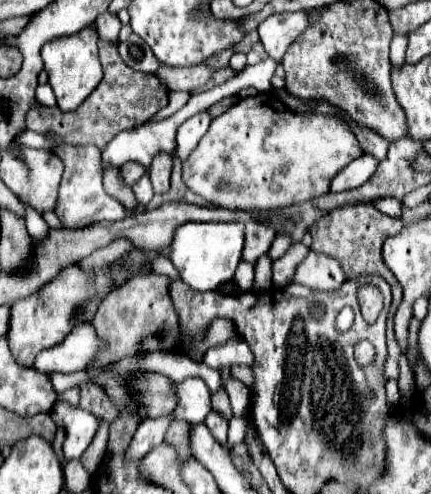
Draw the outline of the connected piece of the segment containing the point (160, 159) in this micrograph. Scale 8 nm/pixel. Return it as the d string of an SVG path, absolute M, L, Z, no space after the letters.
M157 153L153 157L153 163L149 165L147 173L153 185L155 193L165 193L169 189L169 177L171 177L171 165L173 165L173 157L169 153Z

